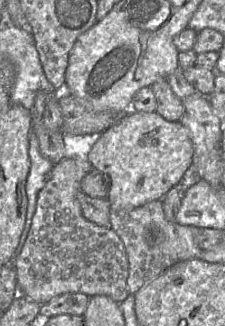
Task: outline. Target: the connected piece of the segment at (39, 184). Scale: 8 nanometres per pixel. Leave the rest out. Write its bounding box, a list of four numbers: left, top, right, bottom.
[16,131,55,256]

